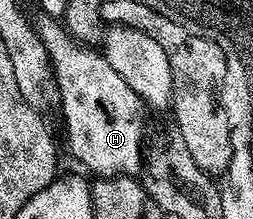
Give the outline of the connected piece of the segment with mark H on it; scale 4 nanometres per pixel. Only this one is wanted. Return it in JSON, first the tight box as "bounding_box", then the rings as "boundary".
{"bounding_box":[38,17,144,177],"boundary":[[[43,17],[38,31],[54,69],[58,100],[73,156],[97,177],[137,175],[144,164],[144,103],[108,64],[105,54],[74,41],[57,18]]]}

